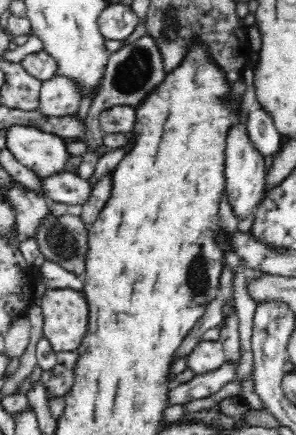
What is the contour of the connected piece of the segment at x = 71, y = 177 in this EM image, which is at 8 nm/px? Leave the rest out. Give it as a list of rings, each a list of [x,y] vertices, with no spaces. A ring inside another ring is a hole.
[[[75,172],[61,173],[44,179],[44,188],[48,196],[56,202],[68,204],[71,210],[77,210],[89,200],[93,186],[89,181],[80,179]]]

